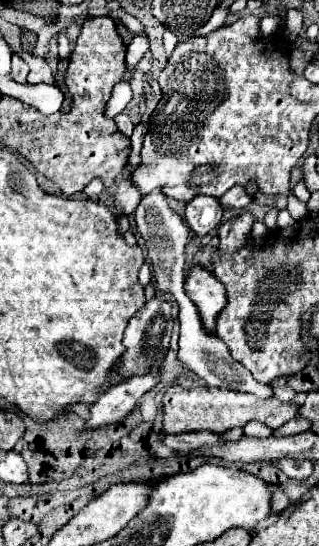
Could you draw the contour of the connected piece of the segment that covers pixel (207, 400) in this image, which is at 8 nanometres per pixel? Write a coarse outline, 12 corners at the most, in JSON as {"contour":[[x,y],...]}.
{"contour":[[217,387],[163,395],[163,433],[277,429],[297,407]]}

